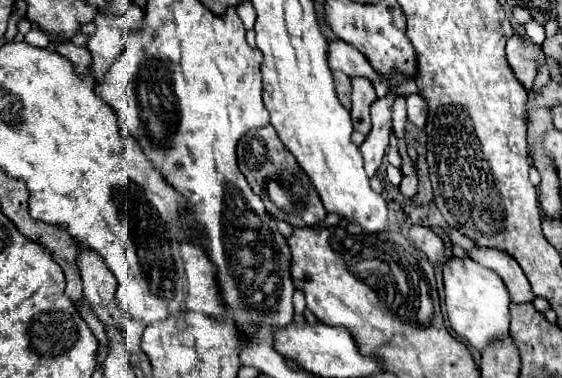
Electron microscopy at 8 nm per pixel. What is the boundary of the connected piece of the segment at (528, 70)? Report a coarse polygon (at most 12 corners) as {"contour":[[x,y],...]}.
{"contour":[[513,34],[507,40],[507,62],[529,90],[541,64],[539,52],[525,48]]}

